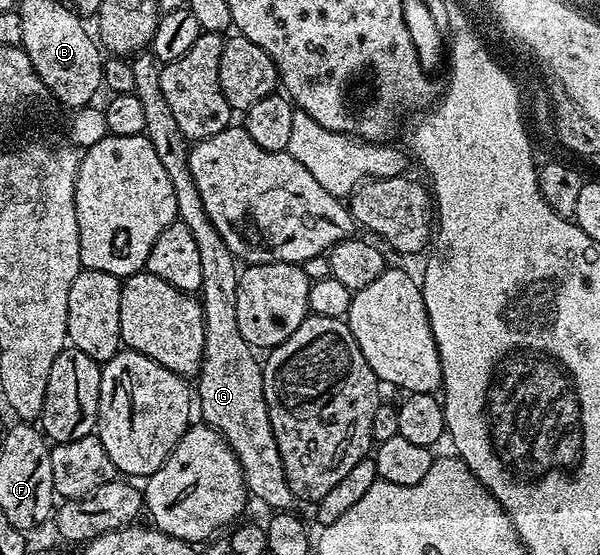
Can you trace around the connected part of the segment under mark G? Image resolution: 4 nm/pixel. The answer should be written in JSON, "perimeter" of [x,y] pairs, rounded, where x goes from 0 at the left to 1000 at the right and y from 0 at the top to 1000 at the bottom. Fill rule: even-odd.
{"perimeter":[[[240,90],[217,110],[227,148],[223,171],[235,184],[242,204],[242,241],[248,256],[255,256],[255,270],[262,270],[262,285],[268,285],[268,299],[282,314],[282,328],[288,328],[288,346],[295,350],[297,395],[315,407],[322,431],[328,436],[328,452],[335,463],[335,546],[342,573],[342,631],[338,656],[332,663],[328,690],[328,742],[337,762],[347,764],[367,778],[378,802],[392,814],[405,849],[405,865],[412,870],[413,888],[425,894],[438,908],[447,908],[452,919],[485,919],[495,908],[495,895],[475,861],[475,847],[468,832],[468,818],[462,811],[462,789],[455,782],[455,768],[448,760],[448,739],[442,724],[442,695],[438,694],[438,658],[433,643],[422,632],[418,622],[402,609],[402,593],[395,587],[395,508],[402,488],[390,458],[375,443],[375,429],[362,422],[362,407],[348,400],[348,386],[342,386],[342,371],[335,371],[335,350],[328,350],[328,328],[322,328],[322,314],[315,306],[315,254],[302,241],[302,227],[295,227],[295,213],[288,213],[288,198],[282,198],[282,184],[275,184],[275,169],[268,164],[265,146],[267,117],[250,92]]]}

